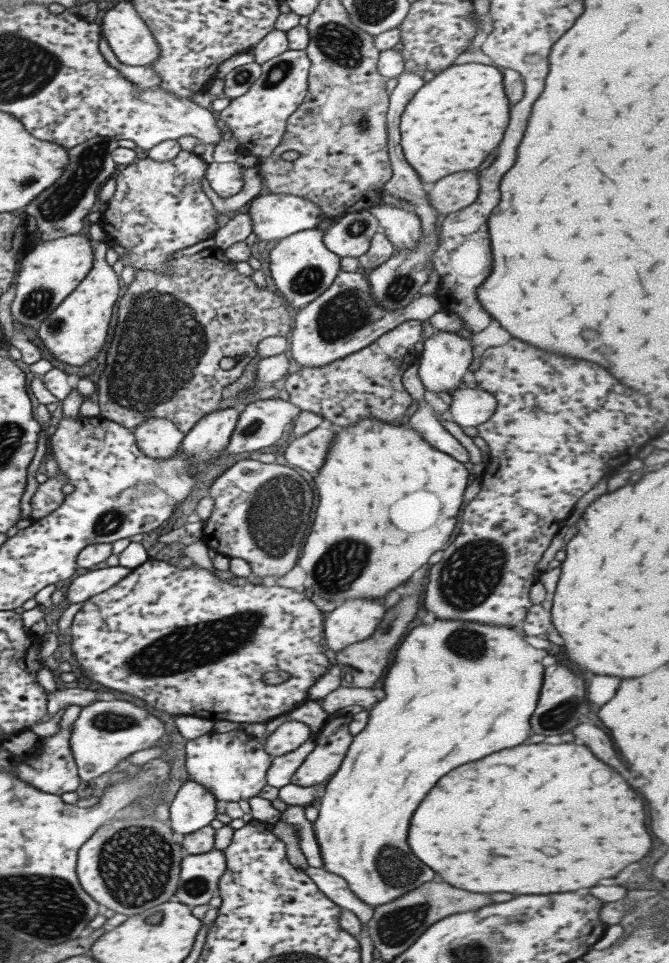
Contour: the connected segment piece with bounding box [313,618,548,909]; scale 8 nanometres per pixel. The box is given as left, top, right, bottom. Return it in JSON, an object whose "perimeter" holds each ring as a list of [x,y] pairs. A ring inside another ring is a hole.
{"perimeter":[[[437,618],[434,624],[413,628],[396,650],[396,658],[384,680],[386,696],[371,707],[365,728],[353,736],[340,768],[321,791],[319,814],[313,823],[324,869],[344,878],[356,898],[373,909],[394,902],[402,894],[436,878],[434,870],[408,852],[406,842],[408,818],[412,818],[412,812],[428,790],[452,768],[480,760],[502,748],[518,746],[528,738],[528,720],[536,708],[542,686],[542,658],[548,652],[530,646],[524,641],[525,635],[516,626]]]}

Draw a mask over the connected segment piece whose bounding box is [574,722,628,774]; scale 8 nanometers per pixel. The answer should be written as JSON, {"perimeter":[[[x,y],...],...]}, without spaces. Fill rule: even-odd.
{"perimeter":[[[582,722],[582,724],[578,724],[578,726],[574,728],[574,736],[576,736],[576,738],[582,738],[582,740],[586,742],[586,746],[588,746],[602,762],[614,766],[614,768],[616,768],[618,772],[622,772],[622,774],[628,772],[628,766],[618,758],[618,754],[614,752],[612,740],[610,740],[610,736],[608,736],[604,730],[600,730],[600,728],[594,726],[594,724]]]}

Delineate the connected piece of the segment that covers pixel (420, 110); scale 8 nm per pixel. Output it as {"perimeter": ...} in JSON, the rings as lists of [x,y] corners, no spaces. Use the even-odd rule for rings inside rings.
{"perimeter":[[[484,64],[452,65],[426,82],[408,102],[400,124],[400,144],[408,164],[420,174],[423,183],[429,186],[446,174],[480,166],[502,142],[510,106],[498,68]]]}

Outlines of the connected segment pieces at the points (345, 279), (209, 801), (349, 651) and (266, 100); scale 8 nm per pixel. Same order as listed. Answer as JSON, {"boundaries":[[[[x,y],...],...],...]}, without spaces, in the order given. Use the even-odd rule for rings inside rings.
{"boundaries":[[[[340,271],[334,282],[293,317],[292,358],[303,367],[320,367],[362,350],[370,342],[390,333],[398,324],[409,320],[424,321],[440,311],[437,294],[422,295],[406,307],[394,311],[374,301],[367,272]]],[[[188,778],[169,805],[168,824],[173,832],[196,832],[216,818],[216,802],[216,796],[206,786]]],[[[417,592],[416,596],[410,596],[410,598],[401,598],[395,607],[390,611],[386,611],[384,618],[378,624],[376,632],[370,638],[362,640],[362,642],[354,642],[348,648],[340,649],[340,652],[336,654],[336,664],[341,667],[344,673],[352,674],[352,682],[347,686],[372,689],[372,686],[378,682],[378,679],[384,674],[384,668],[388,666],[390,652],[402,640],[408,622],[417,613],[419,600],[420,592]]],[[[286,50],[261,65],[257,82],[239,98],[231,100],[223,111],[216,113],[217,120],[226,123],[232,138],[238,142],[239,154],[252,154],[260,159],[270,156],[282,142],[288,117],[303,103],[308,92],[311,61],[305,50]]]]}

